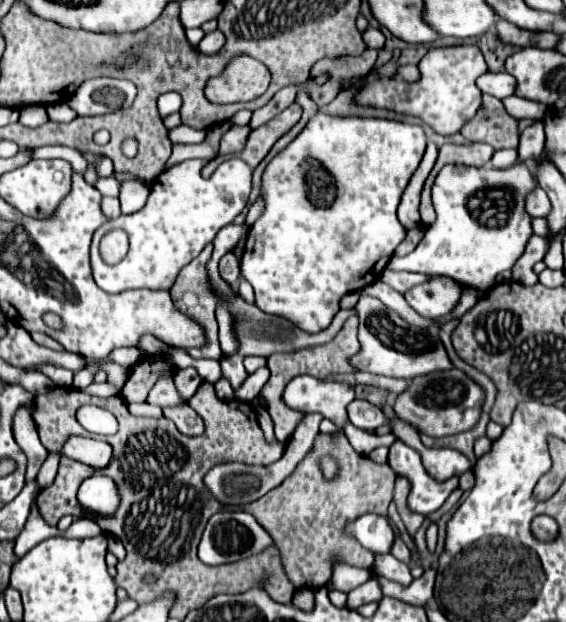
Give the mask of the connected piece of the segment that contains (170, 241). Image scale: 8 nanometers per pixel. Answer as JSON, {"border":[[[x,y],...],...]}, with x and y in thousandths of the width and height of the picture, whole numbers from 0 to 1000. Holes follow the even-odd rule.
{"border":[[[367,256],[350,259],[322,259],[293,275],[286,275],[269,301],[258,330],[233,342],[212,346],[198,352],[194,362],[180,362],[163,384],[163,439],[170,458],[191,471],[216,471],[226,465],[300,465],[314,436],[336,423],[353,404],[382,381],[382,375],[413,355],[424,339],[438,326],[438,314],[445,304],[445,268],[431,259],[396,259],[371,288],[353,281],[353,272],[367,262]],[[322,323],[322,326],[318,326]],[[216,368],[230,381],[230,404],[216,423],[191,432],[173,413],[173,391],[177,384],[198,371]]]}

